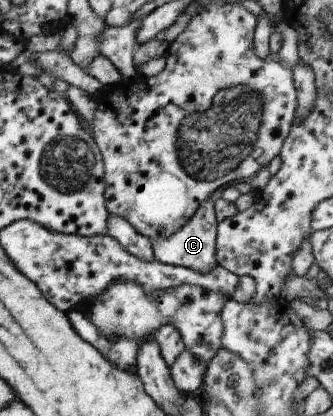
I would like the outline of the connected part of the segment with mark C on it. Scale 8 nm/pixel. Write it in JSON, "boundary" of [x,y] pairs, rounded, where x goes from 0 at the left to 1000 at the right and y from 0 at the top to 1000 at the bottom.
{"boundary":[[[619,476],[535,555],[514,560],[505,570],[465,570],[447,577],[459,620],[480,632],[562,642],[586,654],[616,654],[637,647],[652,635],[646,625],[652,538],[640,486]]]}

